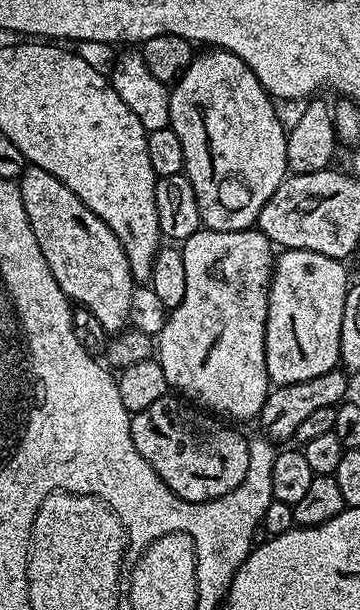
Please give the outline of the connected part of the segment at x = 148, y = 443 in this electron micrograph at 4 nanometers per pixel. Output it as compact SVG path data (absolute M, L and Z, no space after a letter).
M171 393L163 395L161 401L153 401L149 409L131 416L131 436L137 453L153 465L157 478L165 481L185 503L216 499L245 481L251 449L248 440L243 440L233 428Z

